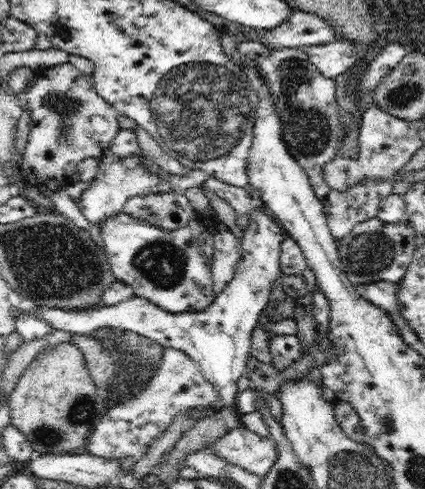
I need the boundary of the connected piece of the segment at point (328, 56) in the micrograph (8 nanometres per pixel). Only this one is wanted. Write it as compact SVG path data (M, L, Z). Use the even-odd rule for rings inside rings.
M335 39L325 44L307 47L305 51L309 62L323 76L334 79L356 63L357 57L360 57L360 52L364 51L364 48L356 46L350 40Z

